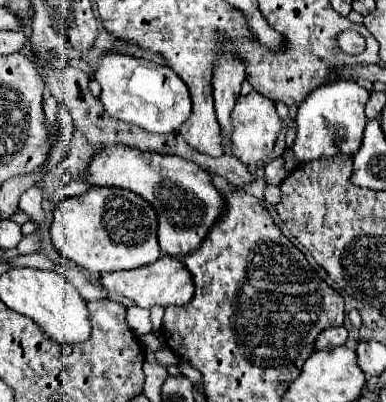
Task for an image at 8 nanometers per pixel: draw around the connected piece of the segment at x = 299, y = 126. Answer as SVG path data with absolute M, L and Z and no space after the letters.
M336 80L310 92L310 96L298 106L298 114L296 114L296 140L290 148L296 160L312 162L338 154L354 156L360 148L362 132L366 126L364 108L368 98L370 92L358 86L354 80Z

